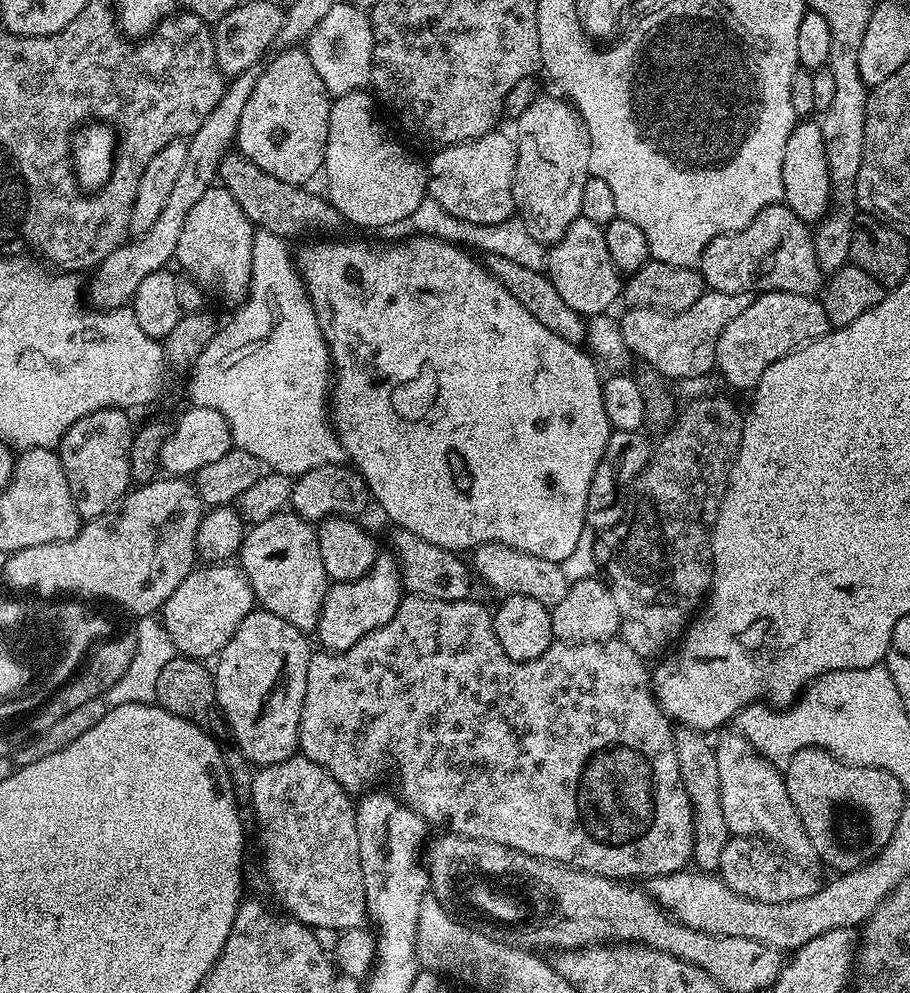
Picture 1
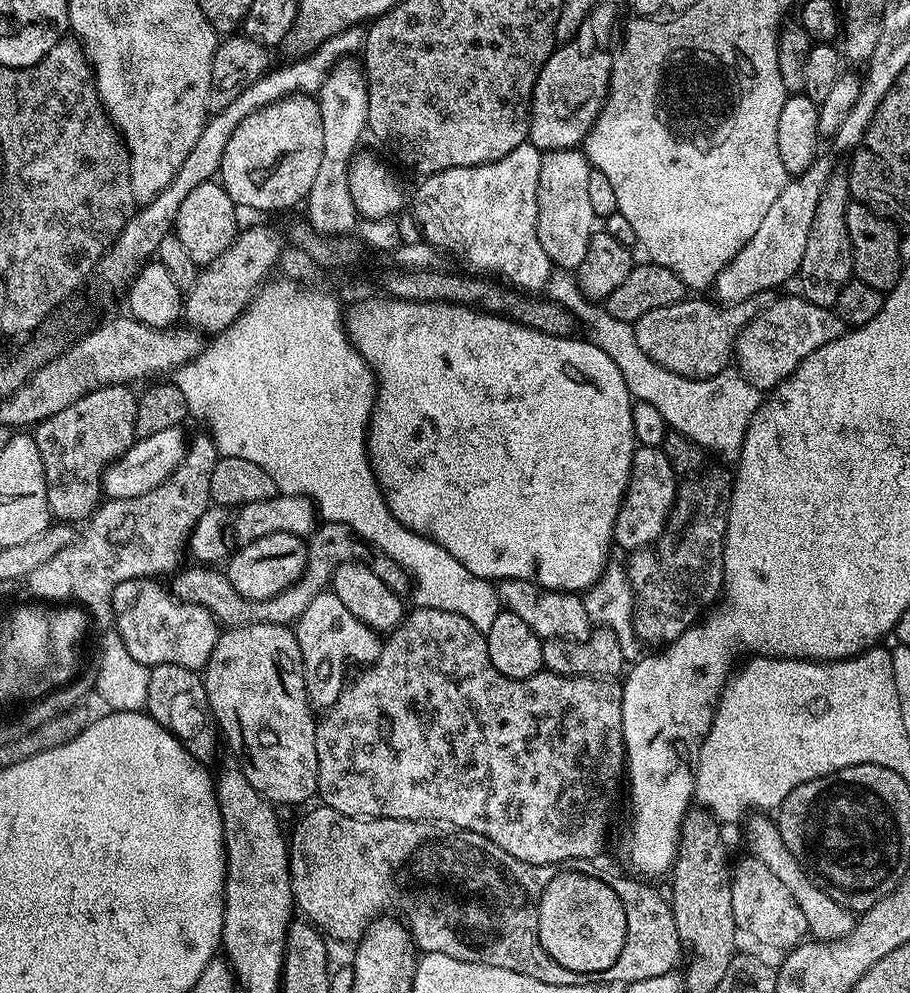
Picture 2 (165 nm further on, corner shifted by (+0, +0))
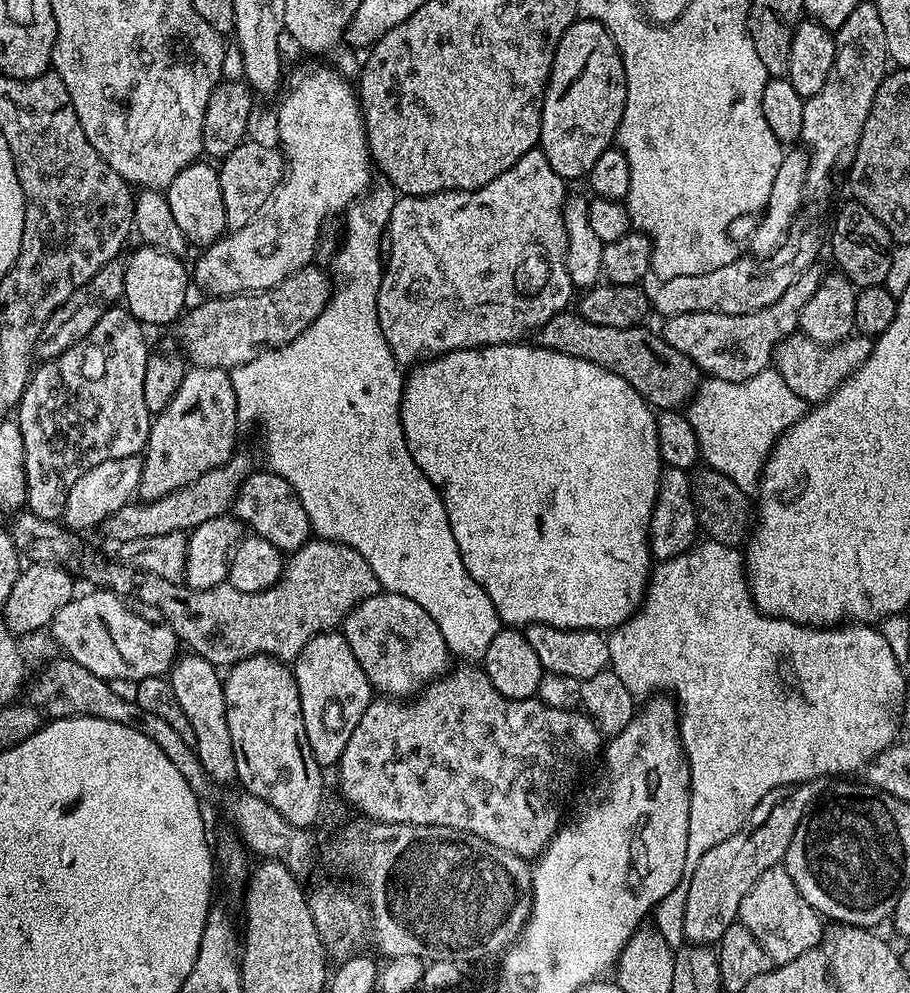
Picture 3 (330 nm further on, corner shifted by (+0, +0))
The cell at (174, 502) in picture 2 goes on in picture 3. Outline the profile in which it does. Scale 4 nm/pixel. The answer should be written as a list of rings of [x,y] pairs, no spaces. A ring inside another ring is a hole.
[[[189,367],[182,378],[182,386],[178,386],[178,394],[170,398],[170,406],[166,410],[155,413],[152,429],[148,432],[146,451],[142,459],[142,478],[138,493],[141,501],[157,500],[222,466],[237,451],[236,428],[236,395],[232,385],[232,377],[223,368]]]

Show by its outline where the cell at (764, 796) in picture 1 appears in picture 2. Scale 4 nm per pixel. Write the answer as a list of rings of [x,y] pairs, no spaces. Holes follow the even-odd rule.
[[[756,814],[747,821],[747,824],[749,823],[748,838],[752,842],[755,859],[762,861],[766,866],[770,866],[770,870],[782,882],[782,886],[786,886],[786,890],[790,890],[790,894],[794,894],[794,902],[798,902],[798,906],[802,906],[802,914],[806,914],[808,931],[815,939],[825,942],[843,940],[856,927],[857,917],[852,909],[840,904],[813,879],[808,869],[790,850],[790,846],[786,846],[782,842],[779,823],[773,817],[771,820],[768,816],[771,815]]]

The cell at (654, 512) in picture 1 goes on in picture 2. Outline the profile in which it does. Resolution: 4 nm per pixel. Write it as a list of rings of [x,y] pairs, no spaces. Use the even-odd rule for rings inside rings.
[[[707,472],[685,479],[688,481],[679,485],[676,505],[672,508],[672,517],[663,534],[649,548],[639,548],[627,557],[626,575],[636,594],[634,631],[643,643],[645,640],[648,644],[656,644],[652,646],[673,644],[717,603],[724,587],[724,539],[728,529],[728,503],[732,500],[733,481],[729,477],[727,480],[720,472]]]

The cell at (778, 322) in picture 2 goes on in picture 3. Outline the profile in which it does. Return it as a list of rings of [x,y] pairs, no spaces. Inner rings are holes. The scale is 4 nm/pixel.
[[[793,334],[787,336],[777,348],[774,367],[782,374],[782,378],[786,378],[786,386],[790,386],[790,390],[794,390],[794,394],[798,394],[805,405],[815,406],[834,394],[843,380],[850,378],[850,374],[854,374],[858,366],[870,358],[873,343],[873,337],[859,334],[853,334],[839,344],[830,345],[814,342],[803,334]]]

